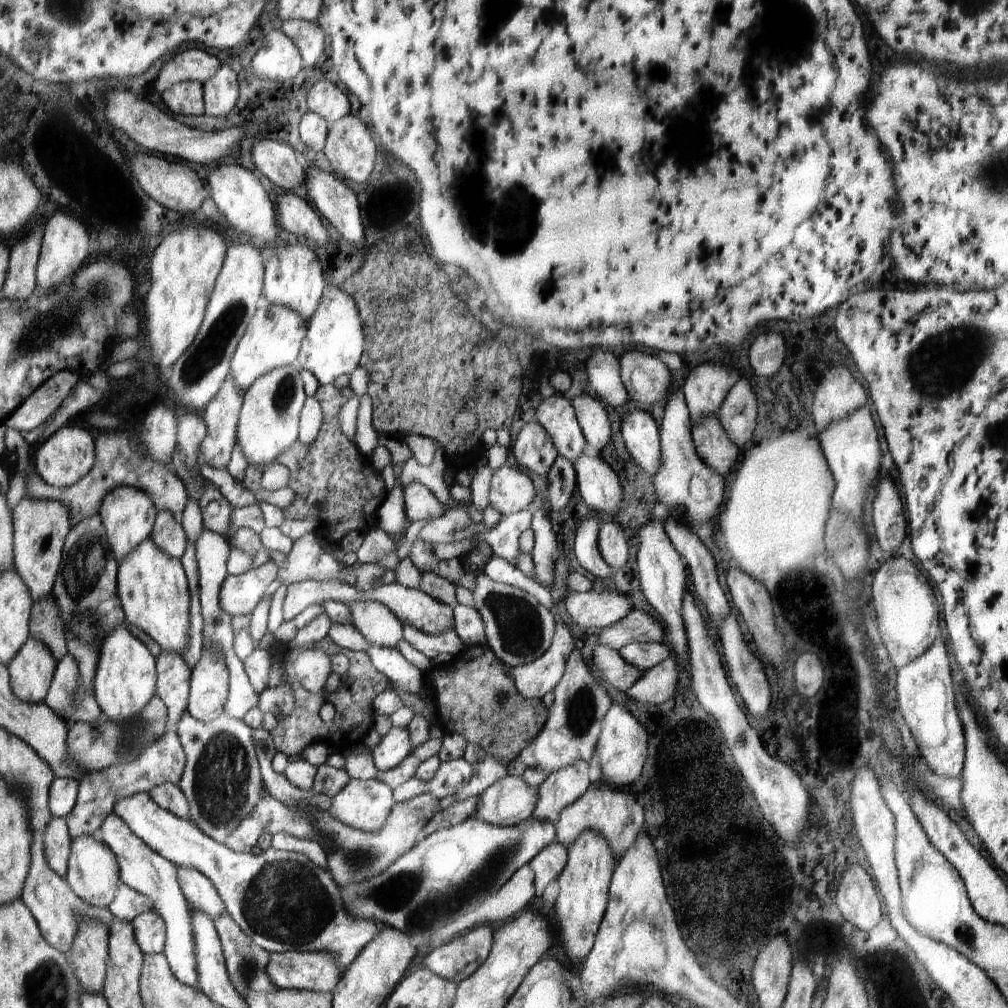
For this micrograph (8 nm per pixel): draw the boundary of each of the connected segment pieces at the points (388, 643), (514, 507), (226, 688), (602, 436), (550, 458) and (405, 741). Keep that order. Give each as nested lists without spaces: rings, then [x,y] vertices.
[[[370,599],[347,604],[351,622],[373,646],[397,648],[403,639],[403,624],[381,602]]]
[[[505,464],[493,472],[489,502],[502,516],[530,507],[534,496],[534,484],[518,467]]]
[[[210,648],[204,651],[191,680],[189,711],[207,723],[227,714],[226,705],[231,693],[231,674],[223,655]]]
[[[578,395],[570,401],[578,415],[579,425],[588,443],[586,452],[588,454],[596,452],[598,455],[598,452],[610,440],[610,422],[606,416],[606,406],[603,402],[596,402],[590,396],[584,395]]]
[[[539,422],[526,423],[517,435],[516,442],[513,443],[512,454],[516,459],[516,463],[522,468],[526,468],[528,472],[534,472],[538,476],[547,476],[551,464],[559,455],[552,437],[546,432],[546,429]]]
[[[388,727],[380,742],[372,749],[377,770],[396,768],[413,751],[408,729]]]

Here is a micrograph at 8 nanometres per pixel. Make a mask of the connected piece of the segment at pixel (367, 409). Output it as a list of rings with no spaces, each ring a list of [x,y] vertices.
[[[368,393],[359,396],[355,435],[353,442],[364,451],[366,457],[371,458],[372,450],[377,445],[377,430],[372,422],[373,406]]]

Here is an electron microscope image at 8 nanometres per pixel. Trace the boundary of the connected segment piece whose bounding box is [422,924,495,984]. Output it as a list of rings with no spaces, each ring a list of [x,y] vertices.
[[[491,924],[474,926],[470,932],[428,953],[422,966],[458,984],[476,973],[490,956],[494,946],[494,930]]]

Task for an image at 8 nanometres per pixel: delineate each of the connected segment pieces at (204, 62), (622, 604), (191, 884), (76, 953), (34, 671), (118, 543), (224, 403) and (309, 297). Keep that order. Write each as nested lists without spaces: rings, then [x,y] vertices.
[[[186,50],[174,56],[164,68],[158,78],[158,92],[171,89],[182,81],[208,82],[222,62],[206,50]]]
[[[607,589],[574,593],[566,597],[565,603],[573,622],[593,632],[616,624],[634,609],[628,596]]]
[[[176,866],[179,870],[180,884],[192,906],[203,908],[216,921],[219,916],[229,913],[225,900],[208,875],[194,867]]]
[[[90,917],[79,920],[75,945],[67,954],[85,989],[103,992],[111,957],[110,926]]]
[[[30,637],[10,664],[11,683],[15,693],[26,702],[47,702],[59,660],[44,641]]]
[[[125,484],[108,493],[99,515],[107,526],[111,548],[120,562],[125,561],[125,558],[131,552],[134,552],[148,537],[153,536],[159,511],[151,494],[140,487]]]
[[[231,375],[205,410],[210,434],[203,442],[202,454],[213,467],[228,468],[238,438],[239,414],[244,396],[245,392]]]
[[[304,240],[295,244],[284,243],[282,246],[276,246],[274,252],[272,247],[269,250],[263,290],[266,303],[292,307],[292,310],[298,311],[308,324],[318,308],[322,290],[326,286],[316,254],[306,246]]]

